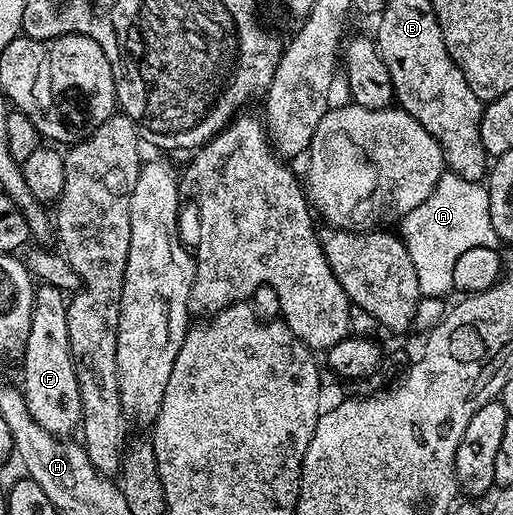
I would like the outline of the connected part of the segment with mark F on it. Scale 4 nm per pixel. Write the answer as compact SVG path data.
M38 284L33 294L33 310L31 311L31 331L25 340L23 358L25 362L21 365L20 388L25 394L27 411L31 411L38 423L49 433L65 439L69 433L81 424L81 385L77 381L78 366L75 364L73 349L69 345L69 332L67 331L67 297L62 290L47 284Z

